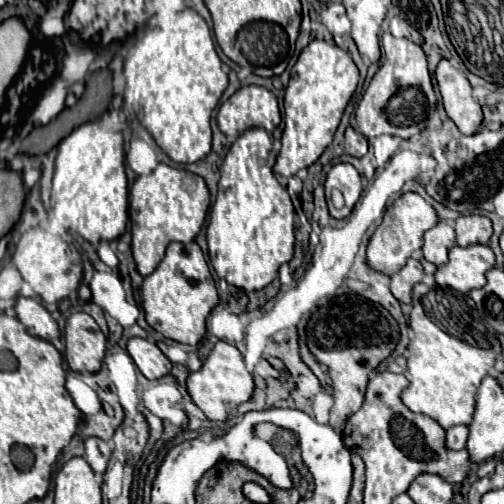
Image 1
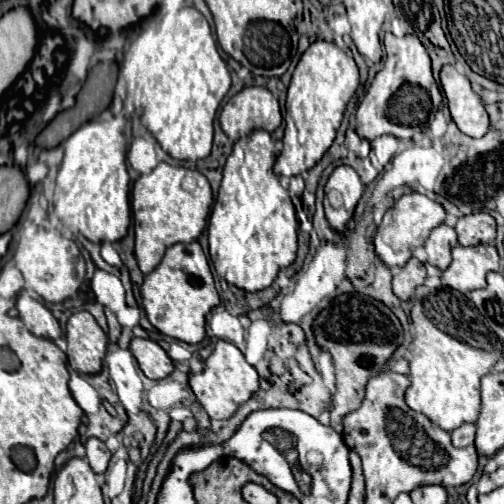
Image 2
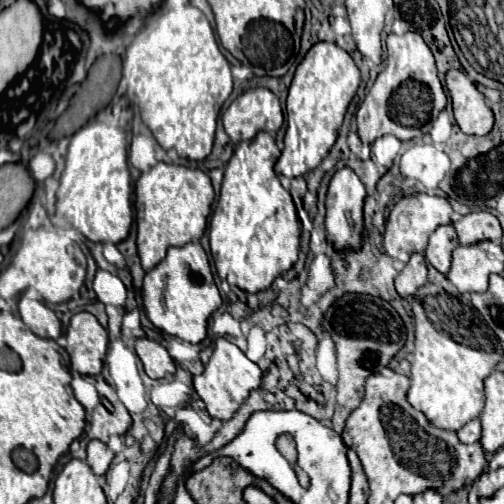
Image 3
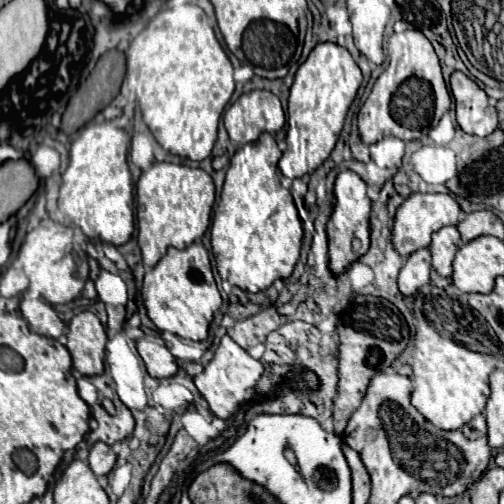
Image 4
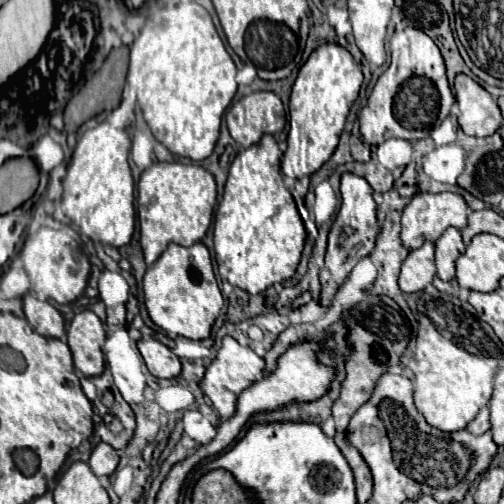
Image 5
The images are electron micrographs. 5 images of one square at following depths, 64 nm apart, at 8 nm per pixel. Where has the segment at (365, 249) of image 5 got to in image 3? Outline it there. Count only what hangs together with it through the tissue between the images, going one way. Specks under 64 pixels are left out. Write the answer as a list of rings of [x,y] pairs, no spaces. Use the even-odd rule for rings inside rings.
[[[342,168],[334,174],[326,196],[326,232],[334,244],[334,250],[342,252],[360,248],[360,232],[364,232],[364,222],[362,222],[364,198],[366,198],[366,188],[354,170]]]

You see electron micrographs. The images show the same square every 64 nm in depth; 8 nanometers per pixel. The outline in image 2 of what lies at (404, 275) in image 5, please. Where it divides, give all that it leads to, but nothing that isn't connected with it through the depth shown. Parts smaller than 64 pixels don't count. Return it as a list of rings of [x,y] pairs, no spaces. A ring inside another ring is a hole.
[[[410,258],[406,262],[406,266],[400,268],[400,272],[394,274],[392,280],[392,290],[400,300],[410,300],[410,296],[414,294],[416,286],[424,284],[426,280],[426,268],[418,258]]]

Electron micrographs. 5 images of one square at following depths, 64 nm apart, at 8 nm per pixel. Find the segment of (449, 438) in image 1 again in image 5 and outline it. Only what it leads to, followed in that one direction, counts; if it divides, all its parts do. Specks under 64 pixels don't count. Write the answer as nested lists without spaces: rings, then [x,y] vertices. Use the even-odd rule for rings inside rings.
[[[484,406],[478,412],[478,416],[468,424],[468,430],[472,434],[484,434],[488,428],[490,428],[490,410],[488,410],[488,406]]]

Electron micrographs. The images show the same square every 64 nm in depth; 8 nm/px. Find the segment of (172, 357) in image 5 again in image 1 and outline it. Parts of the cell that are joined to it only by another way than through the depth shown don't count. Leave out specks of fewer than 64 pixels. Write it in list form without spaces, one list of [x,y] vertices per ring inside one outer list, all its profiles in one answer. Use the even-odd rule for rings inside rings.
[[[130,338],[128,352],[148,380],[158,380],[172,370],[172,362],[162,354],[162,350],[144,338]]]

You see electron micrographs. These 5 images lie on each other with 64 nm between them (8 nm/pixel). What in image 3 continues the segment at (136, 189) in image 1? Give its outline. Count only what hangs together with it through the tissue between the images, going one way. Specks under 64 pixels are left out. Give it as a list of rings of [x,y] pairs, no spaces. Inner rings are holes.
[[[158,162],[136,182],[136,224],[138,224],[138,256],[144,270],[152,270],[170,246],[184,246],[200,240],[206,230],[214,202],[214,188],[202,170]]]

